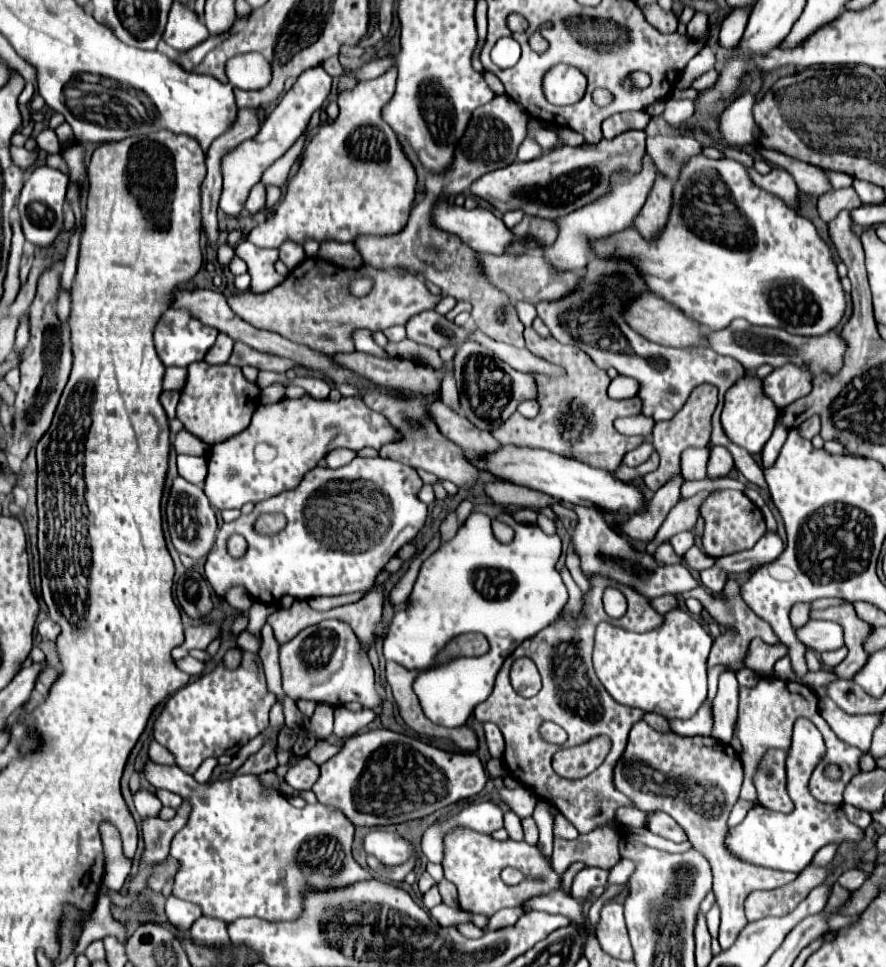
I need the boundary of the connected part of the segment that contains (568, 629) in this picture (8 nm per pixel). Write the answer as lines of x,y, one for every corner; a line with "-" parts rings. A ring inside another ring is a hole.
593,577
591,579
591,591
585,595
585,609
577,619
557,619
553,625
547,629
539,631
535,637
525,639
503,663
503,667
497,673
493,693
489,695
487,701
479,703
475,707
475,719
481,723
495,723
503,737
505,737
505,765
509,775
513,775
521,785
529,787
539,799
549,801
553,807
559,809
559,813
579,831
579,833
589,833
597,827
615,827
619,835
625,835
625,827
617,819
617,809
619,807
635,807
627,797
615,789
613,785
613,765
617,765
621,753
625,751
627,745
627,735
633,723
637,723
643,715
641,709
631,709
625,705
615,703
609,693
603,689
603,685
597,681
593,665
591,665
591,649
593,649
593,635
595,627
599,621
609,621
615,623
623,629
633,629
633,631
649,631
661,625
663,615
655,613
649,607
649,601
631,591
629,587
621,587
615,583
615,587
627,597
627,613
621,619
611,619
605,609
603,609
603,591
609,587
609,579
-
515,657
531,657
541,673
543,679
543,689
531,697
519,697
511,683
509,683
509,669
-
567,669
577,669
581,675
567,675
-
543,721
553,721
561,725
567,731
567,741
563,745
549,745
539,737
539,725
-
593,737
609,737
611,739
611,751
605,757
605,761
595,769
591,775
575,781
567,781
559,777
551,769
551,757
555,751
561,747
575,747
581,743
591,741

